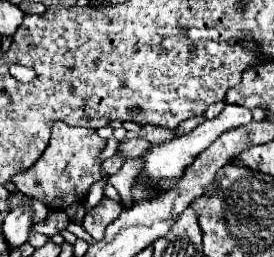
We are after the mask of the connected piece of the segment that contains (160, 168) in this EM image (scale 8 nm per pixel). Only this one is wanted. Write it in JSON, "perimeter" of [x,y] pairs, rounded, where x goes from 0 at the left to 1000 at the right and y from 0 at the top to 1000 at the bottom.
{"perimeter":[[[825,409],[818,432],[766,463],[766,471],[745,471],[737,486],[723,486],[701,518],[672,525],[672,533],[650,533],[650,541],[620,541],[591,564],[555,564],[555,580],[518,611],[526,619],[526,658],[518,673],[547,681],[562,704],[577,696],[628,696],[628,689],[650,689],[672,673],[672,658],[686,642],[701,642],[701,626],[715,619],[715,603],[730,603],[745,580],[759,580],[759,564],[774,564],[788,549],[788,533],[803,533],[803,518],[832,510],[832,502],[861,502],[876,486],[905,486],[920,471],[920,440],[898,424],[898,416],[876,416],[876,409]]]}

